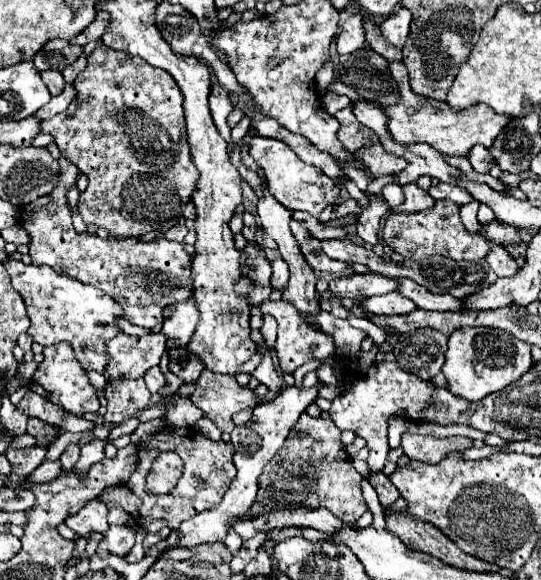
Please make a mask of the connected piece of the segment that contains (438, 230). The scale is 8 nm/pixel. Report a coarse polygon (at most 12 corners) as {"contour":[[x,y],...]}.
{"contour":[[454,201],[418,213],[392,211],[382,239],[406,259],[484,259],[516,247],[500,221],[470,233]]}

